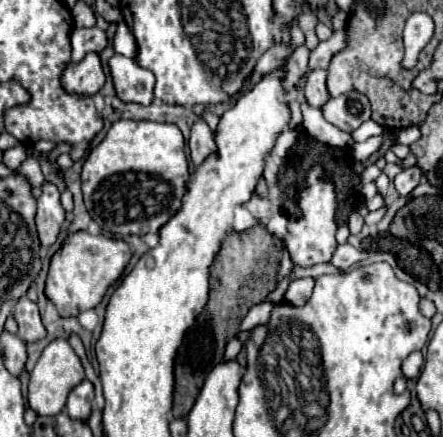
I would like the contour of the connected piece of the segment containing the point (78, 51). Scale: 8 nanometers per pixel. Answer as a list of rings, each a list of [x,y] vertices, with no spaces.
[[[83,27],[83,29],[73,29],[71,35],[71,45],[73,45],[73,57],[71,61],[81,61],[81,57],[85,57],[85,53],[95,51],[99,53],[101,49],[105,49],[107,45],[107,35],[103,29],[99,27]]]

